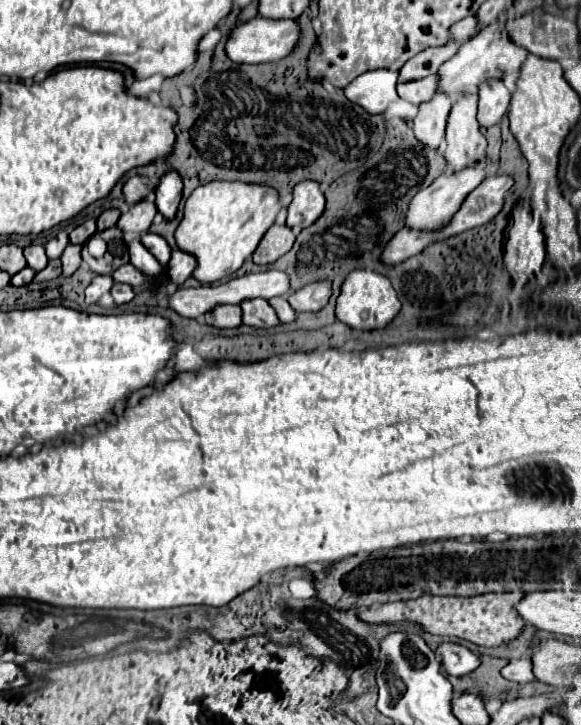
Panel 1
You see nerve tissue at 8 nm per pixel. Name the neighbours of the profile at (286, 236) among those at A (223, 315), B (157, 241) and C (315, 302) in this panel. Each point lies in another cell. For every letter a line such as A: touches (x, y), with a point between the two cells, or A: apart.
A: apart
B: apart
C: apart

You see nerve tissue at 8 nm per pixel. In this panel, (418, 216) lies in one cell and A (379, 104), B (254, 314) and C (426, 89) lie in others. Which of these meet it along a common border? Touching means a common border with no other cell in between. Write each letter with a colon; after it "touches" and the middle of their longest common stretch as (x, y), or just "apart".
A: apart
B: apart
C: apart

